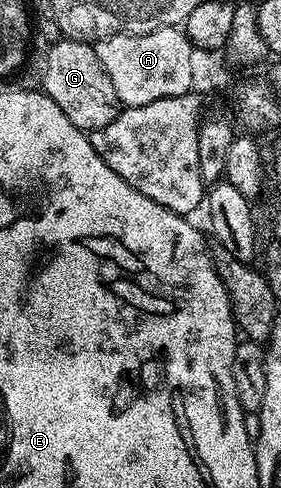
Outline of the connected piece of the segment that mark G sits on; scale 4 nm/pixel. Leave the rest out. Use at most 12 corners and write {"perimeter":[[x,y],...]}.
{"perimeter":[[88,42],[49,47],[40,89],[84,131],[120,103]]}

